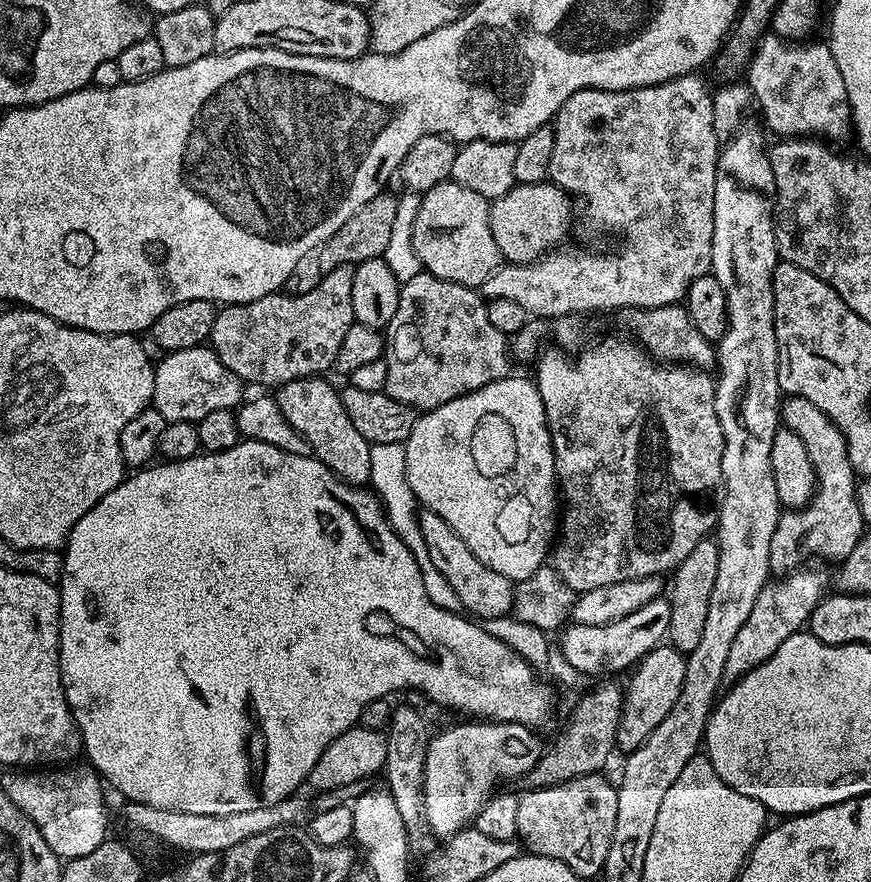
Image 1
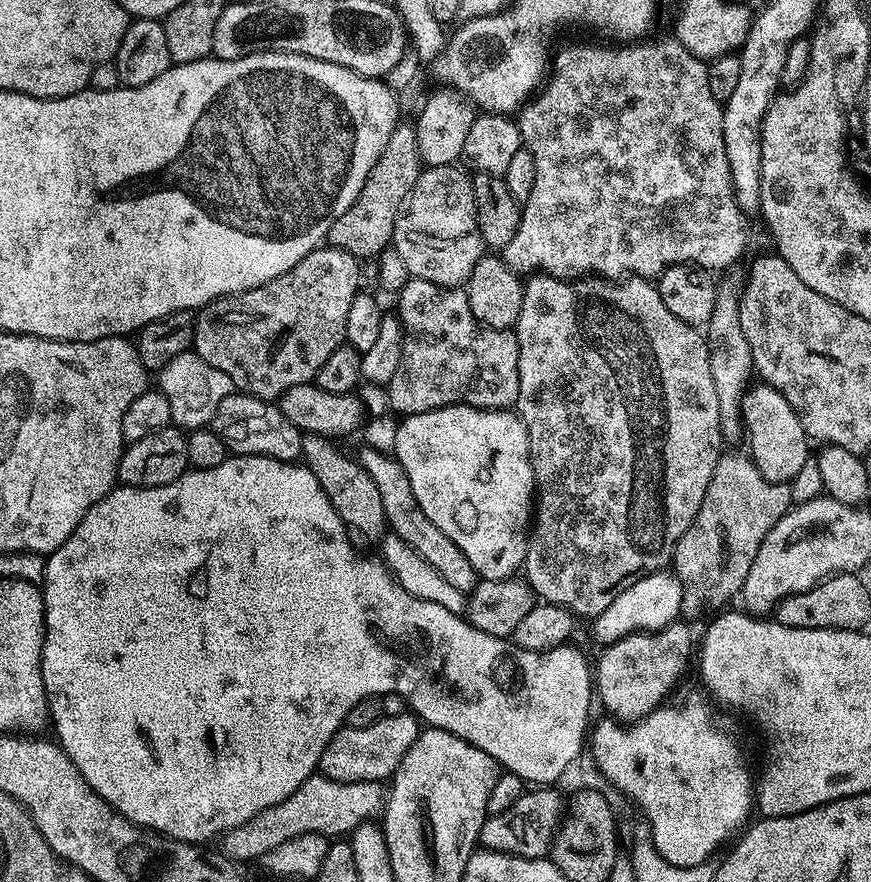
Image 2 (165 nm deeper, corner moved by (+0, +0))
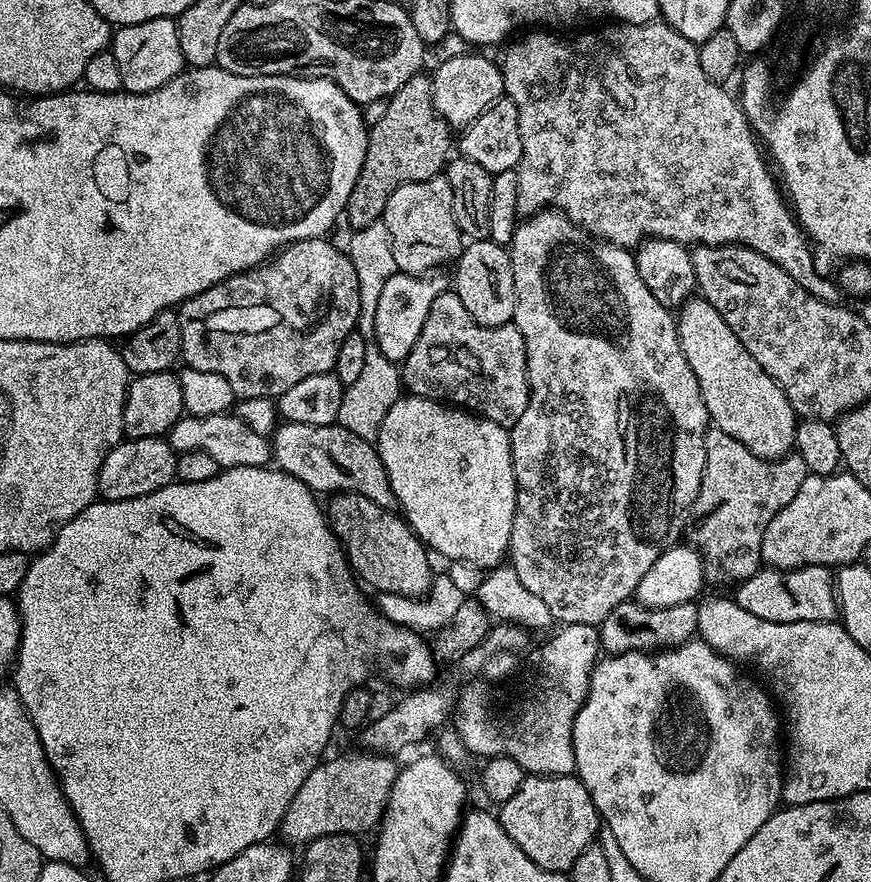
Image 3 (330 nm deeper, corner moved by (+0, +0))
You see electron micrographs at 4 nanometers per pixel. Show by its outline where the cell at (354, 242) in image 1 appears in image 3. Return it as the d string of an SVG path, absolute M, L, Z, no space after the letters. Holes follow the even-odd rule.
M417 74L410 77L384 106L385 108L382 108L379 115L375 117L376 125L373 123L368 129L366 158L362 162L358 180L354 182L354 190L350 190L346 220L352 223L353 229L365 228L375 220L381 219L386 210L386 202L390 202L390 194L394 194L394 190L398 190L398 186L406 186L410 182L418 182L441 175L445 171L450 153L454 148L453 129L449 128L447 122L440 117L438 110L434 110L432 81L427 75Z

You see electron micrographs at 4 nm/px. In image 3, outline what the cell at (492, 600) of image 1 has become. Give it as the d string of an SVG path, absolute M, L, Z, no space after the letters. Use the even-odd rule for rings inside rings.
M284 422L271 433L270 443L275 467L298 478L313 492L357 492L370 498L370 502L378 502L378 506L383 508L397 507L394 490L390 488L390 478L386 476L386 466L382 466L375 443L363 440L341 424L306 426Z

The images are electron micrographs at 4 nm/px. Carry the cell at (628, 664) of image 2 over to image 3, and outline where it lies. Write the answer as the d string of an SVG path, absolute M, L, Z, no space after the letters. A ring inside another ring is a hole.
M623 600L600 623L600 646L605 653L639 652L656 650L661 646L685 644L697 635L698 607L693 602L682 602L678 606L665 608L647 608L645 604Z

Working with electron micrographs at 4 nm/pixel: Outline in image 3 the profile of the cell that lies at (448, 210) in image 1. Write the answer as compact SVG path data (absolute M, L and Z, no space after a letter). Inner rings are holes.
M447 175L426 178L398 186L386 202L383 222L390 234L397 269L411 276L422 276L440 270L443 264L451 265L464 250L465 237L458 222L454 222L454 190L450 190Z

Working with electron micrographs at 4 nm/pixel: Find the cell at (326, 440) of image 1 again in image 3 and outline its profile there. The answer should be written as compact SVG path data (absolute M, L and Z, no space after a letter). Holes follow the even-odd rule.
M337 492L329 500L332 501L326 504L328 527L339 538L353 573L369 589L417 598L431 589L434 571L428 561L429 549L417 538L403 515L378 506L378 502L370 502L370 498L357 492Z

